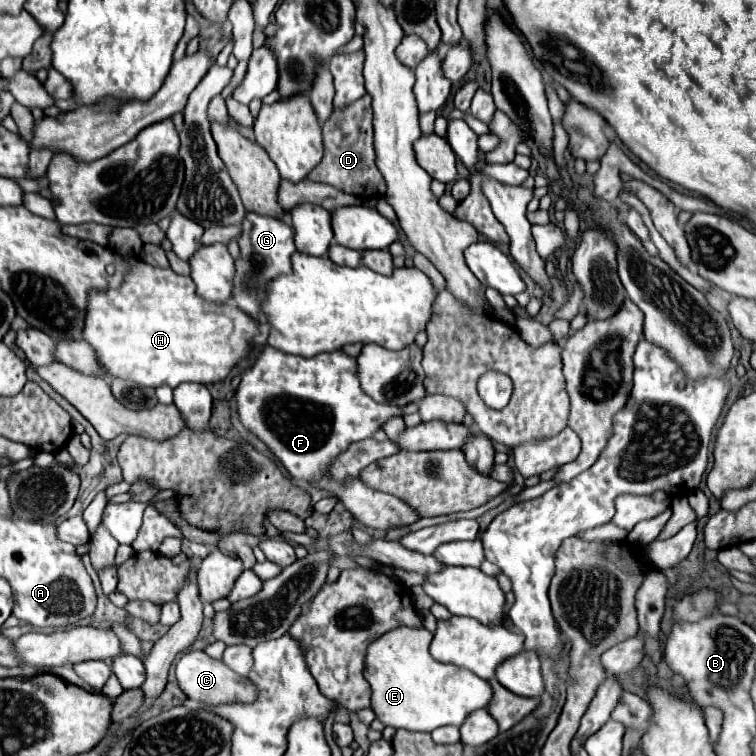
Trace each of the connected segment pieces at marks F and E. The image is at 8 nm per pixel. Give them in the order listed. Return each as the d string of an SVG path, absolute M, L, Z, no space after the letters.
M267 346L257 358L255 366L241 374L241 384L237 386L235 398L243 426L255 432L271 448L271 452L281 460L295 480L303 482L331 478L329 468L339 454L343 454L353 442L371 438L389 418L397 414L403 416L401 408L393 404L379 404L361 390L359 378L355 376L355 358L347 356L343 350L303 358Z
M395 628L367 648L363 676L371 686L371 710L385 726L431 732L439 726L461 726L469 712L485 708L493 696L487 680L467 668L441 664L429 654L433 634L425 628Z

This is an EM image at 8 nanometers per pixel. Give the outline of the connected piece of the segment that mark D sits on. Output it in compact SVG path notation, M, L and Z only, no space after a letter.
M371 96L347 104L345 108L333 108L331 118L323 124L323 146L325 154L319 166L309 174L309 180L329 184L347 194L355 194L361 198L381 198L385 194L385 180L375 166L373 158L373 130L371 130Z

